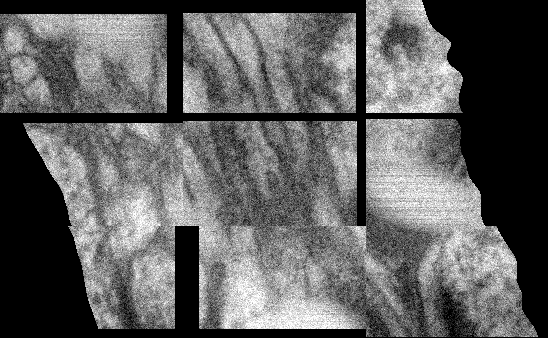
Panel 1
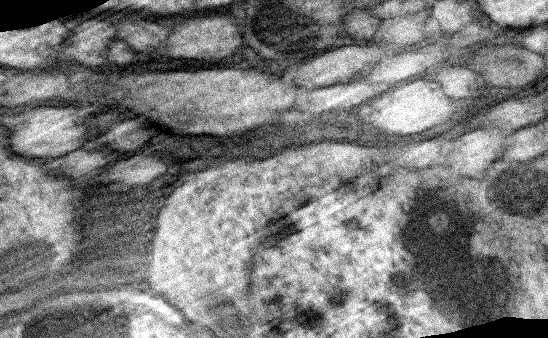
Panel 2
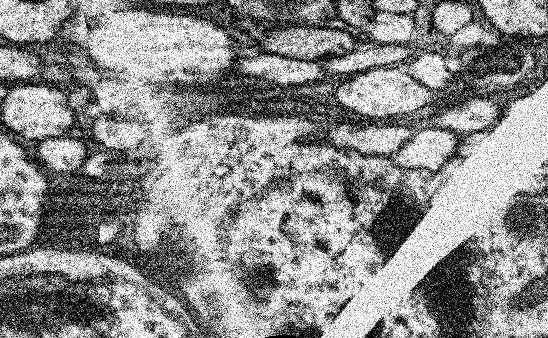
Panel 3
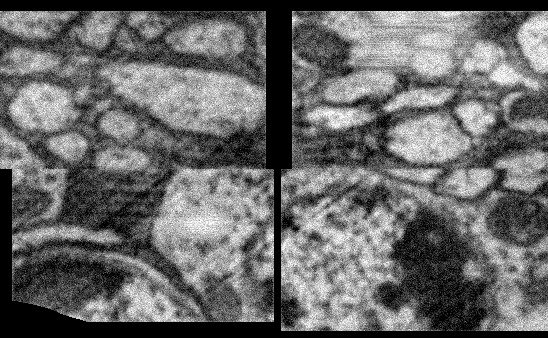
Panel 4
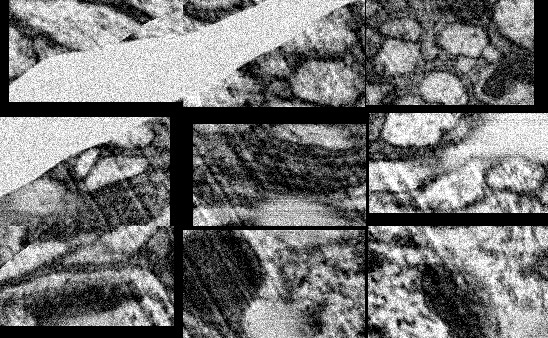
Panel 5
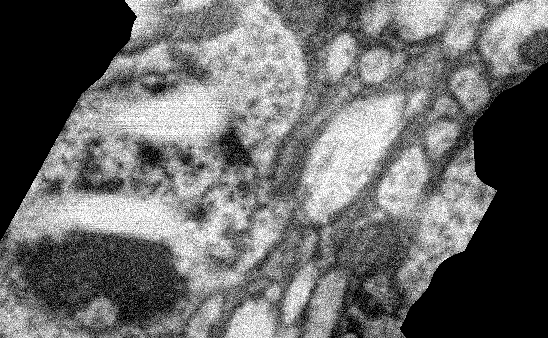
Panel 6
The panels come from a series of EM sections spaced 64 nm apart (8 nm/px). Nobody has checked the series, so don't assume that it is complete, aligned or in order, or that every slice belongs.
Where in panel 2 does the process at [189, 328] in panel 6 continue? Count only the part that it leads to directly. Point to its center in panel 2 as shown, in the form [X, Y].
[421, 154]

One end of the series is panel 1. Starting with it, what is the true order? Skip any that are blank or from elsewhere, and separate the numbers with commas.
1, 5, 3, 4, 2, 6

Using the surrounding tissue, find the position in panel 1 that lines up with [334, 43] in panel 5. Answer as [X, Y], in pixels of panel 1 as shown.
[146, 193]

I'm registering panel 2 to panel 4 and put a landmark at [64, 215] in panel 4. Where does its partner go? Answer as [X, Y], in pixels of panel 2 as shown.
[65, 264]

